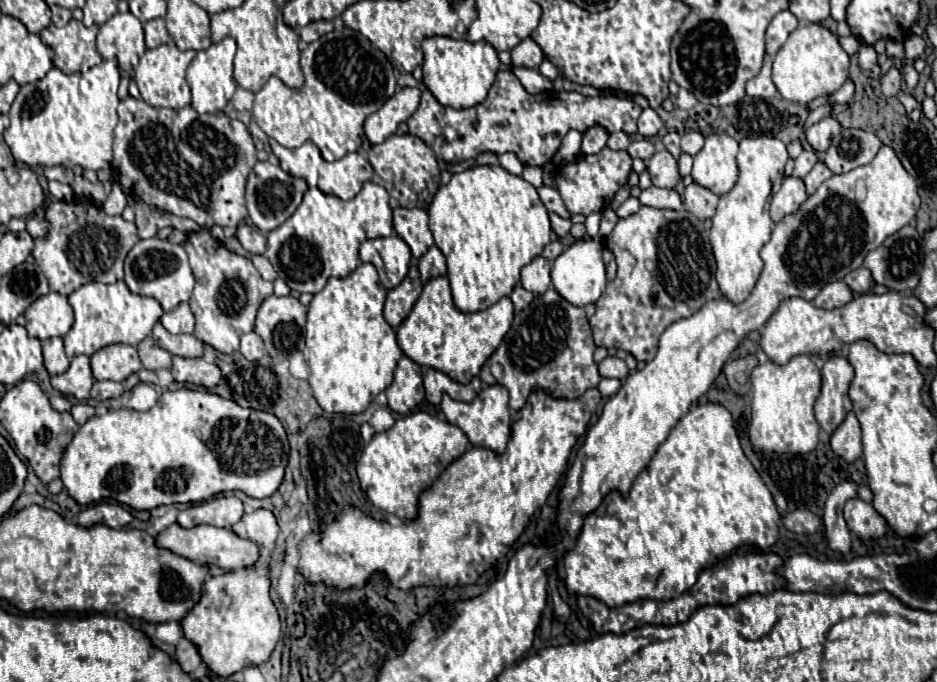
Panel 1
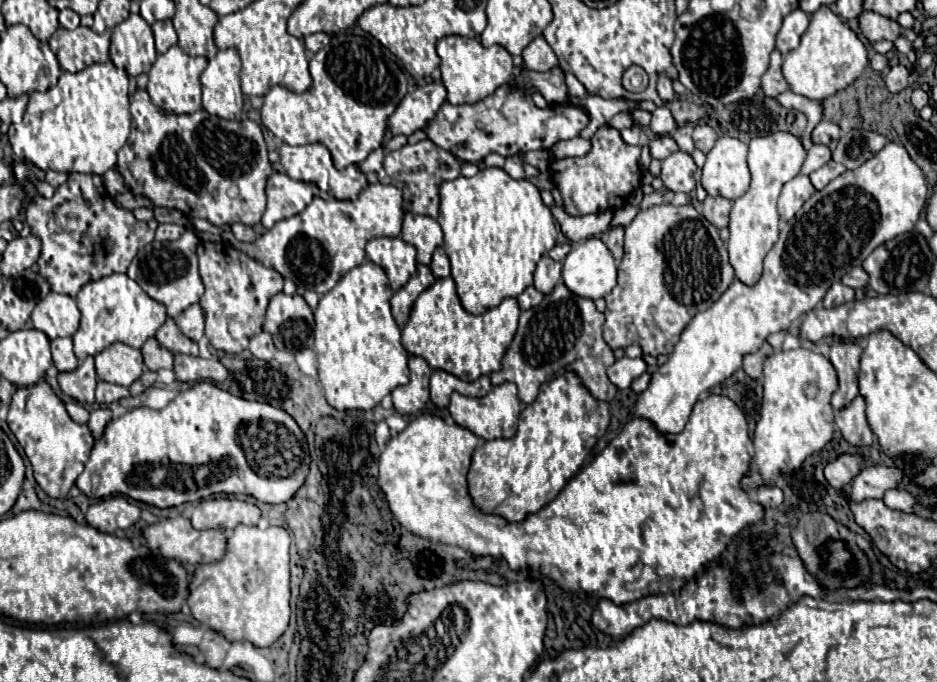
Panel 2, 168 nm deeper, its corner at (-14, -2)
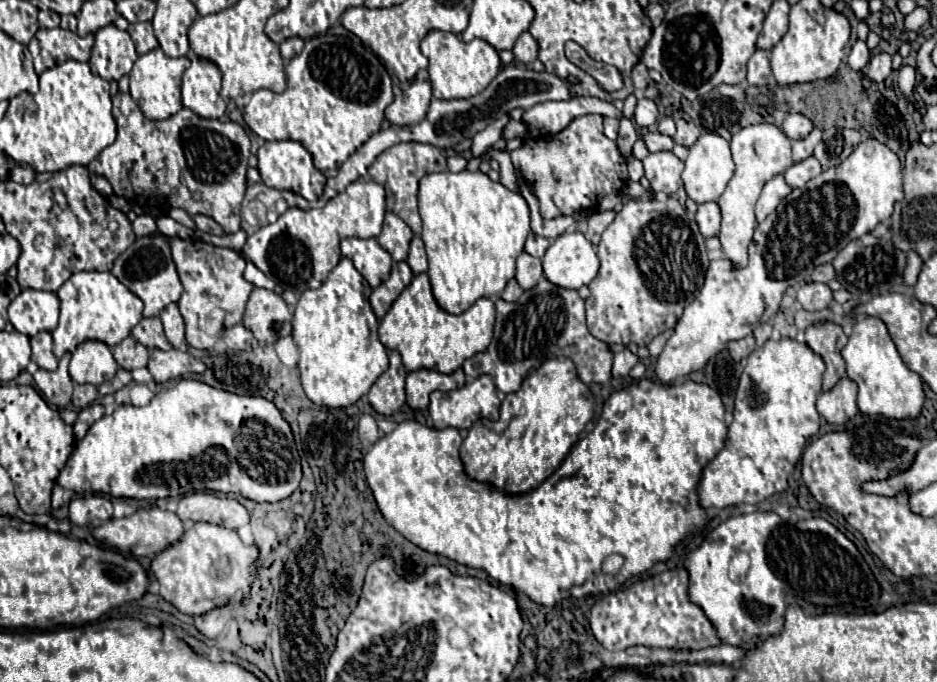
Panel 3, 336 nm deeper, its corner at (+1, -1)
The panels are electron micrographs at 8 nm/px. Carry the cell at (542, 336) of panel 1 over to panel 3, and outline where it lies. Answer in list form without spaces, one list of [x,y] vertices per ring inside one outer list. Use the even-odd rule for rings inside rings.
[[[541,279],[533,289],[525,291],[519,301],[507,303],[503,299],[495,301],[497,307],[497,321],[495,321],[495,333],[493,341],[487,347],[485,353],[477,353],[475,357],[467,359],[463,363],[463,371],[469,379],[477,379],[477,375],[491,375],[495,379],[495,385],[503,393],[513,393],[517,387],[521,387],[525,375],[545,361],[545,357],[555,357],[555,355],[565,355],[569,357],[579,373],[579,379],[583,383],[607,383],[611,379],[611,363],[613,363],[613,353],[607,349],[607,343],[595,339],[585,325],[585,303],[573,289],[563,289],[553,285],[547,279]]]

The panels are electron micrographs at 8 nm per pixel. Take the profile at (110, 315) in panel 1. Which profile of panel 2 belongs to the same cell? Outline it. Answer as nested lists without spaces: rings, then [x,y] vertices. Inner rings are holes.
[[[110,274],[84,284],[76,296],[76,302],[82,312],[80,328],[72,336],[78,362],[82,362],[86,356],[96,356],[114,342],[142,348],[144,340],[152,338],[160,324],[164,324],[166,320],[164,306],[156,304],[156,300],[152,300],[150,296],[144,296],[144,292],[140,292],[140,286],[134,280],[128,280],[126,274]]]

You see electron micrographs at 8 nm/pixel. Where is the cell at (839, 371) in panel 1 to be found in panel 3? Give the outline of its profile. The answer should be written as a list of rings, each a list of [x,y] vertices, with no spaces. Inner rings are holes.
[[[819,323],[805,331],[807,345],[823,357],[827,369],[823,373],[823,391],[831,391],[839,379],[845,377],[845,361],[841,357],[841,347],[847,343],[847,335],[841,327],[833,323]]]

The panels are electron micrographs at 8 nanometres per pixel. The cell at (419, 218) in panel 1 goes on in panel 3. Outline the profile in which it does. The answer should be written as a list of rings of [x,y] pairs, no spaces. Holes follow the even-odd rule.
[[[387,213],[387,215],[385,215],[383,231],[381,231],[381,235],[377,237],[377,241],[379,241],[379,245],[381,245],[385,251],[391,253],[393,261],[407,259],[411,239],[413,239],[411,227],[409,227],[401,217],[397,217],[395,213]]]

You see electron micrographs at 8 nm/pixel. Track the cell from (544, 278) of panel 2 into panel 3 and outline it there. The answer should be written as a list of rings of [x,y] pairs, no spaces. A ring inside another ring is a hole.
[[[521,253],[519,259],[517,259],[517,275],[515,275],[515,279],[519,281],[519,285],[523,289],[535,287],[541,277],[543,277],[541,259],[531,257],[529,253]]]

